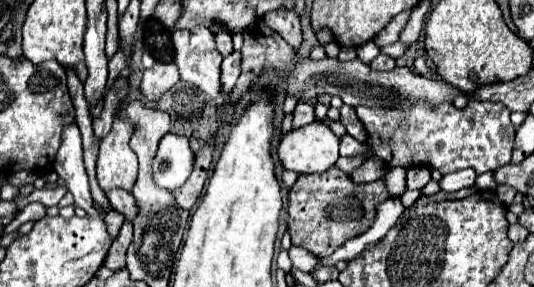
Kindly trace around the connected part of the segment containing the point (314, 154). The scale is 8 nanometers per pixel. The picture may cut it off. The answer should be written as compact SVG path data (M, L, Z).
M315 120L283 136L279 158L287 170L299 174L325 172L339 158L339 138L325 122Z

